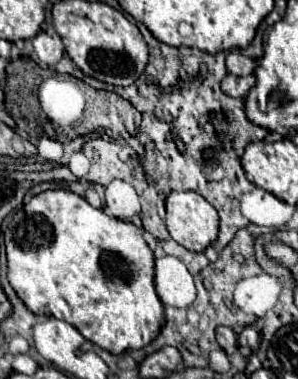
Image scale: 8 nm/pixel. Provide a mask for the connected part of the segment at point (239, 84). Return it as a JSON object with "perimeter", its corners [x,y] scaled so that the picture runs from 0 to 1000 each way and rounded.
{"perimeter":[[[762,195],[748,211],[742,211],[742,237],[775,253],[775,259],[822,259],[842,237],[842,227],[856,222],[856,201],[836,195],[836,201],[782,201],[782,195]]]}

